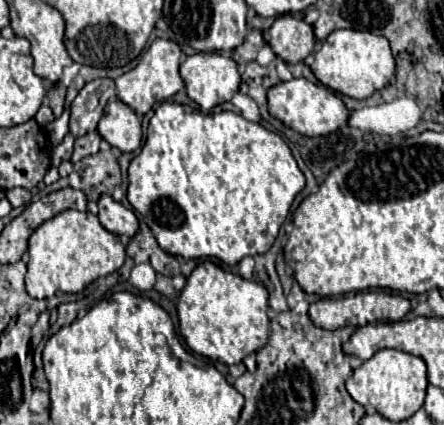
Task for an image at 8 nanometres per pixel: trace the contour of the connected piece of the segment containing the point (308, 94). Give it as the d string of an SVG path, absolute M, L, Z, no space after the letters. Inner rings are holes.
M291 78L289 82L281 82L267 90L267 108L269 114L281 120L285 126L293 128L303 136L325 136L345 126L349 120L349 110L341 102L337 94L333 94L325 86L317 86L305 78Z

